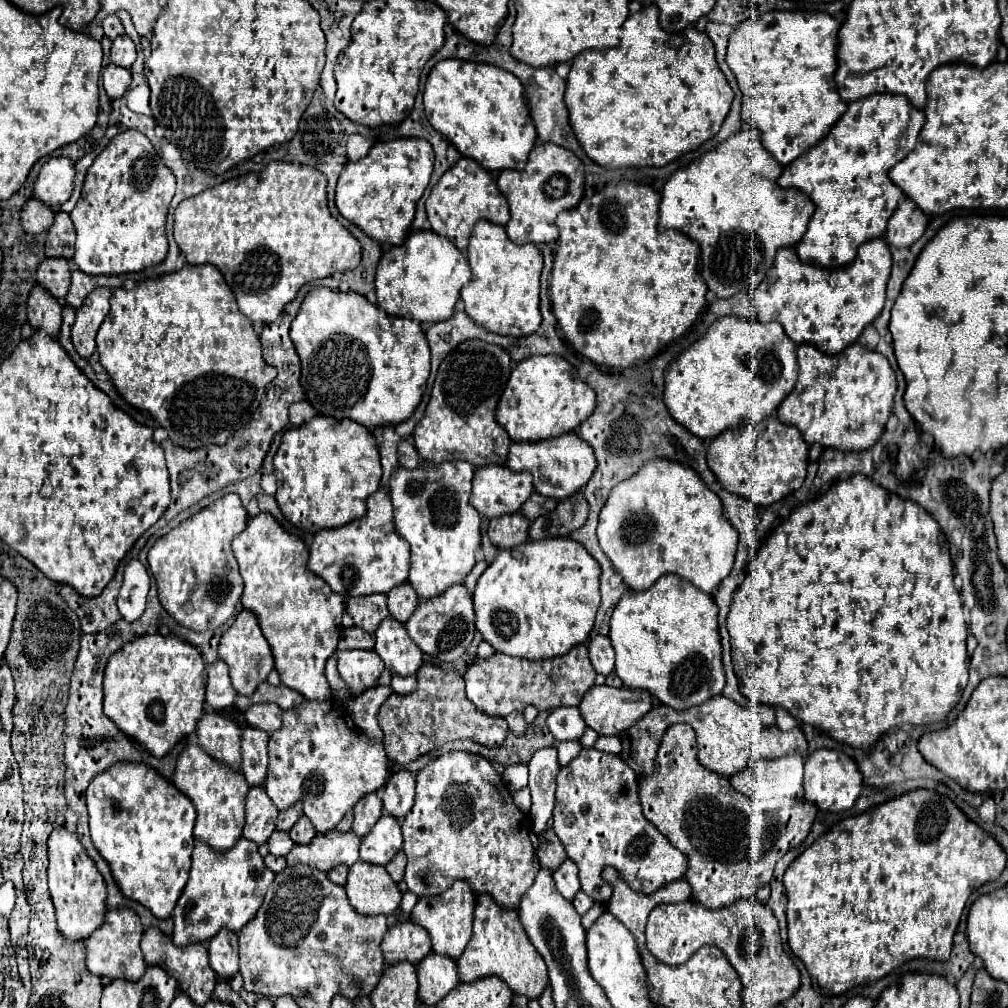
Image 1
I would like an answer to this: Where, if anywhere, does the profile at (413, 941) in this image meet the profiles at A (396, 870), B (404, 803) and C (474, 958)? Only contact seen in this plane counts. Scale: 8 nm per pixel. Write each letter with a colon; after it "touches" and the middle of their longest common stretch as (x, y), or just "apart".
A: apart
B: apart
C: apart

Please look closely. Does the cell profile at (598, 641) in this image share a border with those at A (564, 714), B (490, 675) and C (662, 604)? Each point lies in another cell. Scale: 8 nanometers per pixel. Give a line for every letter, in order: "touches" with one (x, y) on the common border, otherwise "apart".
A: apart
B: touches (590, 659)
C: touches (614, 652)

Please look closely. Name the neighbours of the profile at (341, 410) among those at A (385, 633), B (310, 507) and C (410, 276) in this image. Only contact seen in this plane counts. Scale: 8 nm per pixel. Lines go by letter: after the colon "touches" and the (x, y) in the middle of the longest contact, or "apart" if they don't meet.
A: apart
B: touches (345, 418)
C: touches (398, 316)

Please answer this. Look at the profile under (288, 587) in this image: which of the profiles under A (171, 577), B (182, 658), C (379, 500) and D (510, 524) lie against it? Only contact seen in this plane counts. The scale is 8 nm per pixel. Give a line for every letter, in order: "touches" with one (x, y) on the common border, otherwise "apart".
A: touches (237, 563)
B: apart
C: touches (320, 576)
D: apart

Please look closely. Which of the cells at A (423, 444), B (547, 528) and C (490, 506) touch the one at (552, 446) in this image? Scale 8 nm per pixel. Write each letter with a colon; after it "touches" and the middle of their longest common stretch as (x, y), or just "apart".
A: touches (507, 452)
B: touches (570, 495)
C: touches (522, 471)

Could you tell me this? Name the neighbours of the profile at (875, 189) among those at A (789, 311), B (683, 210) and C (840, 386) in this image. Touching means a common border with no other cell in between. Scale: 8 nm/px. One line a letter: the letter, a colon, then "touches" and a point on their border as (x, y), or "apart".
A: touches (836, 267)
B: touches (800, 192)
C: apart

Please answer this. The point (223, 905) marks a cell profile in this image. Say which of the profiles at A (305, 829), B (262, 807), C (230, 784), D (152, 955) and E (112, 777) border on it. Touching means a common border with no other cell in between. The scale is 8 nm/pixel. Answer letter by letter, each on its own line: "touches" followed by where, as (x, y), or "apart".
A: apart
B: touches (249, 840)
C: touches (215, 850)
D: touches (186, 945)
E: touches (187, 880)

